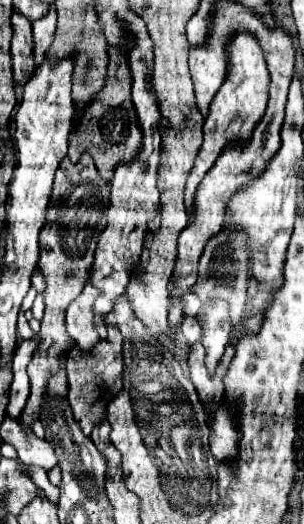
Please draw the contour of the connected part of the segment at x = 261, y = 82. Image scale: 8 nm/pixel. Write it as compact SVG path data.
M248 32L234 34L230 38L230 44L228 44L228 78L222 84L222 88L218 90L218 94L214 96L214 100L210 104L210 112L204 118L204 124L202 124L204 142L198 150L194 168L192 168L192 172L186 180L186 210L188 210L188 216L194 208L194 196L196 196L198 184L202 182L204 174L216 164L216 160L224 152L224 148L242 146L250 140L250 132L254 130L254 124L262 118L262 112L266 112L268 82L270 82L268 68L266 68L266 62L264 62L258 40Z

